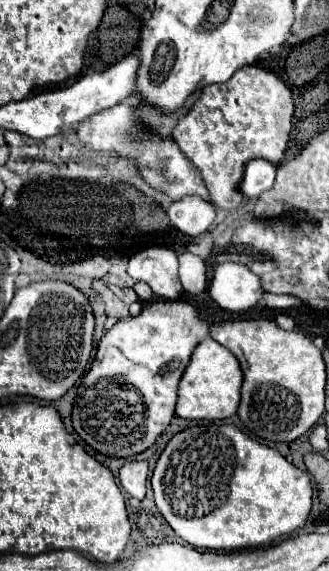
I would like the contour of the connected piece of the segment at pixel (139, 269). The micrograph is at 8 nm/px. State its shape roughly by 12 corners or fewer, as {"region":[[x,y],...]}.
{"region":[[147,248],[129,260],[129,276],[157,296],[183,292],[179,258],[169,248]]}

